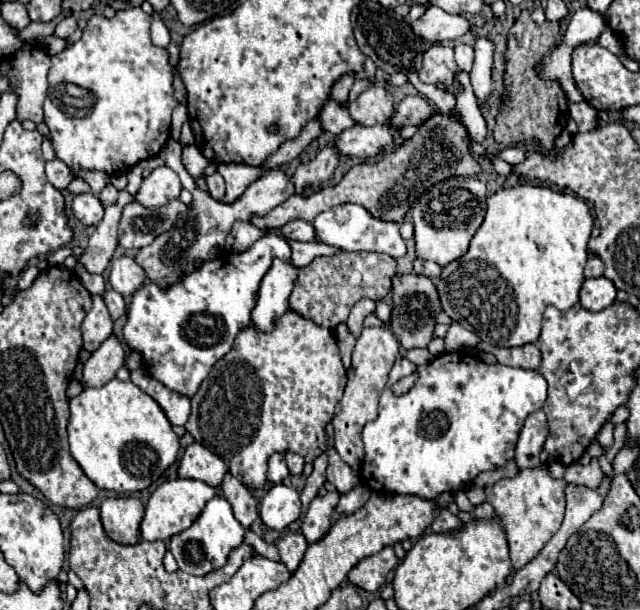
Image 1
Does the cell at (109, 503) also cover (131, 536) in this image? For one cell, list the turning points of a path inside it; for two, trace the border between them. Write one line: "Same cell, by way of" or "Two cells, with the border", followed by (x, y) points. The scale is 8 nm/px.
Same cell, by way of (130, 536)

